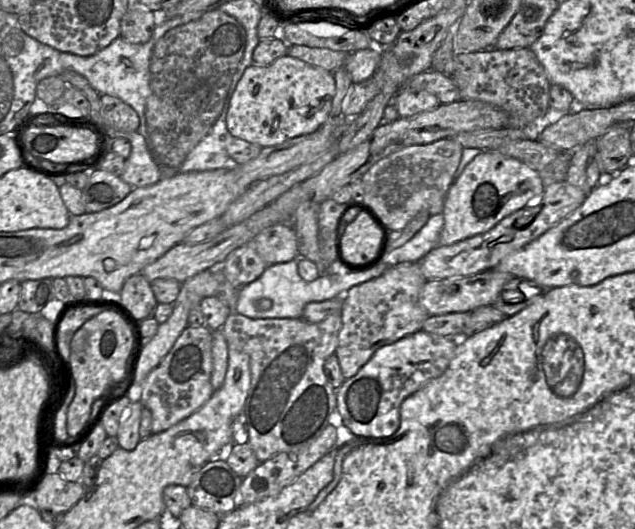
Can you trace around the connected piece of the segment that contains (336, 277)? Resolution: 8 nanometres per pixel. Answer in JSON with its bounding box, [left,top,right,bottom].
[233,259,389,319]

